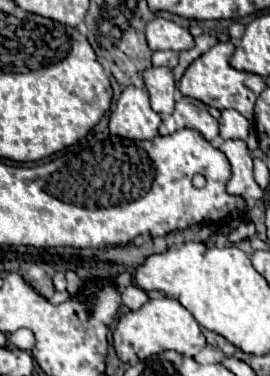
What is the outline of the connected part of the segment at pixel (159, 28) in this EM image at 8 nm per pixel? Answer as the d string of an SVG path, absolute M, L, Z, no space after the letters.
M156 17L146 25L146 41L152 51L156 49L186 51L194 47L194 39L188 29L162 17Z

